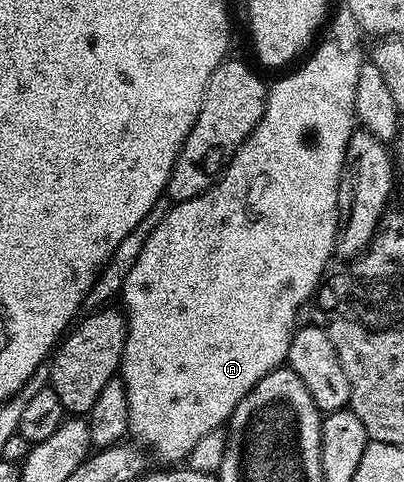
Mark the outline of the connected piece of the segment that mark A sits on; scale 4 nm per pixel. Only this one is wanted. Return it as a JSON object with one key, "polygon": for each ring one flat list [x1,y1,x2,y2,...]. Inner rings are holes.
{"polygon":[[327,41,300,69,292,68,290,70,292,73,288,77,275,82,272,80,267,91,265,111,257,127,253,127,243,146,231,157,227,168,211,188,206,189,201,195,172,204,169,215,165,215,165,219,161,219,161,223,153,227,145,247,141,247,141,255,137,255,137,263,133,263,133,271,129,271,129,279,125,279,121,309,127,319,127,338,118,376,127,392,131,424,129,433,140,446,148,450,151,448,161,460,167,461,163,463,186,462,193,447,205,435,214,429,224,428,230,422,231,413,237,407,237,403,241,403,241,399,249,395,254,385,261,383,265,375,280,368,287,360,289,343,300,320,299,308,314,298,315,291,323,280,323,274,332,264,335,253,335,236,339,230,337,191,341,167,345,163,345,147,357,128,355,100,360,64,361,56,359,57,357,50,342,49,337,42]]}

